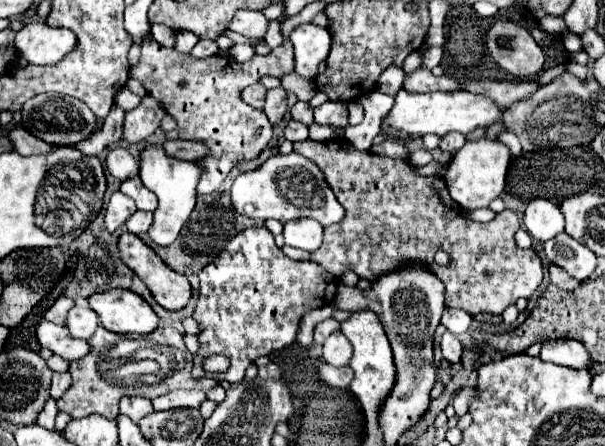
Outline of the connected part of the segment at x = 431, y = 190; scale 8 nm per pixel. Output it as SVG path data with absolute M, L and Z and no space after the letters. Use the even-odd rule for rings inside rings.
M336 139L328 143L316 143L316 141L302 141L296 143L294 149L308 159L312 159L322 173L326 175L326 181L330 183L336 199L346 209L346 217L324 229L324 243L318 251L310 255L312 261L316 261L320 267L324 267L328 273L340 277L344 271L352 269L358 277L376 281L382 273L396 269L402 263L422 261L446 287L446 307L458 307L464 309L470 315L476 313L502 313L508 305L514 305L520 297L530 297L538 285L542 283L542 259L538 253L530 249L520 249L514 241L514 233L518 231L518 217L514 211L504 209L488 223L476 223L468 217L462 217L462 209L456 201L452 201L446 183L442 177L424 177L418 175L404 159L390 159L374 153L358 151L352 143L346 139ZM442 249L452 257L450 267L440 267L434 263L434 253Z

